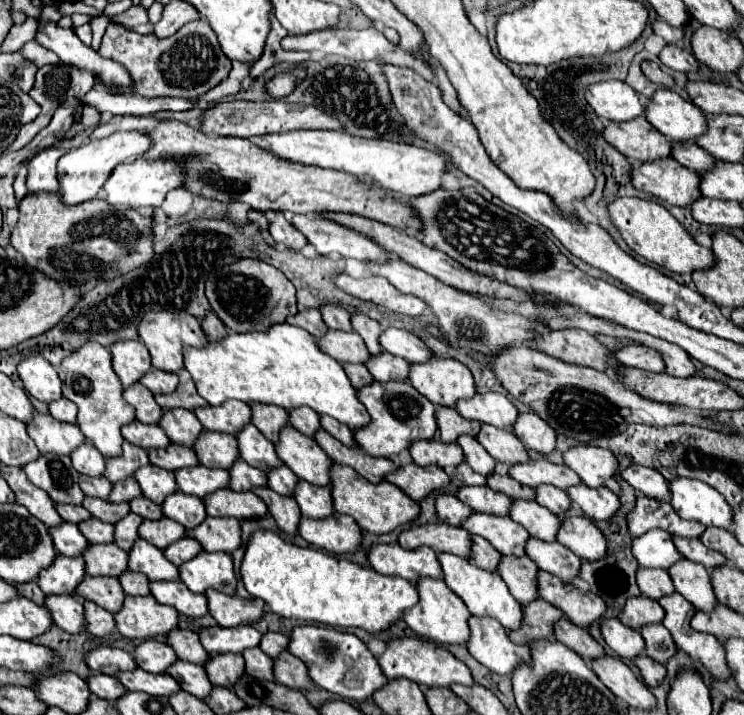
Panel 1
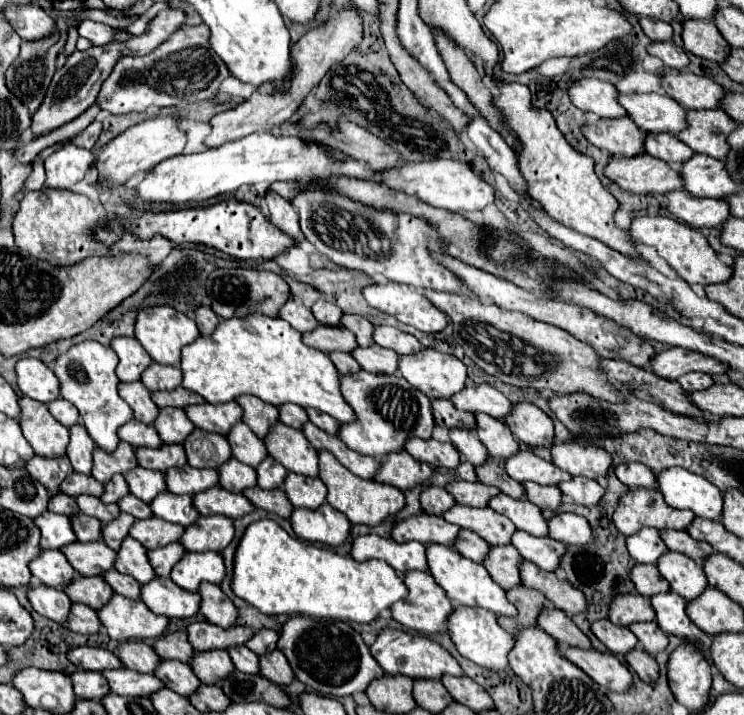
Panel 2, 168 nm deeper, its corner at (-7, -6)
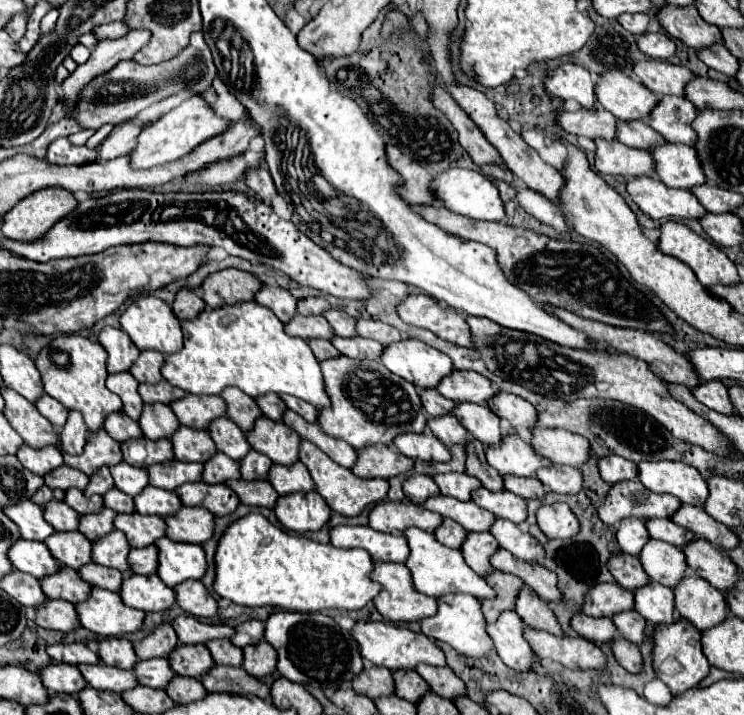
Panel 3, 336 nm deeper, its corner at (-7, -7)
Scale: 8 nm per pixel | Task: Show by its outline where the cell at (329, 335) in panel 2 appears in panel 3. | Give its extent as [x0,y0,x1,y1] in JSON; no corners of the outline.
[286,315,334,341]

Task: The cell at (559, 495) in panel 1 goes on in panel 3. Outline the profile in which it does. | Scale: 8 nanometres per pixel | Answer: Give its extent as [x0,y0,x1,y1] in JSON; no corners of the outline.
[504,477,546,499]

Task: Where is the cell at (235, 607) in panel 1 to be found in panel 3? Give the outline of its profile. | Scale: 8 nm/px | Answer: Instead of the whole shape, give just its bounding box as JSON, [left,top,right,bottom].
[174,581,218,619]

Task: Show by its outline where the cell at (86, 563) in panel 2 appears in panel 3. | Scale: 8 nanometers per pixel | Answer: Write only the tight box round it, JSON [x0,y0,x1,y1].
[44,531,92,569]

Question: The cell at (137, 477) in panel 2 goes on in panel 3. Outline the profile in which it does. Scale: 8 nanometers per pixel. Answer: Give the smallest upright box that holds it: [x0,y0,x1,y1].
[110,461,148,497]

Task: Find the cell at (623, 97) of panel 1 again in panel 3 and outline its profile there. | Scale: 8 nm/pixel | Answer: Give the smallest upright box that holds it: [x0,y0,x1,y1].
[546,63,598,109]

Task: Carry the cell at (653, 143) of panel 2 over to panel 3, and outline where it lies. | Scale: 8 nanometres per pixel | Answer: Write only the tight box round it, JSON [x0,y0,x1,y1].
[618,121,666,151]

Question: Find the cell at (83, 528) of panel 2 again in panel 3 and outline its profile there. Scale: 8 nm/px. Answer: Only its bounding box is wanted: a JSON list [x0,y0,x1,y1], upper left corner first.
[44,503,82,531]

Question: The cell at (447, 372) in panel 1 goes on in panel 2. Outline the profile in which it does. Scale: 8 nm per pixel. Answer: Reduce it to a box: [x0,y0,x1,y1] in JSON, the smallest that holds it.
[398,348,468,398]

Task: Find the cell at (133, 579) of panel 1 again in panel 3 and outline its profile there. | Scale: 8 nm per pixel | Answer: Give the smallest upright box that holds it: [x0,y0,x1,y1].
[78,563,124,591]

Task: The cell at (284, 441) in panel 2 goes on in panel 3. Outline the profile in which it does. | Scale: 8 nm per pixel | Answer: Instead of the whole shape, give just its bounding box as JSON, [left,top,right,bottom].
[248,417,300,465]

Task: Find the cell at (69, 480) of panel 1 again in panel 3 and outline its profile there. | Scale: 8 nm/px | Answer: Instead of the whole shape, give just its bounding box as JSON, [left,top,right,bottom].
[16,445,64,475]

